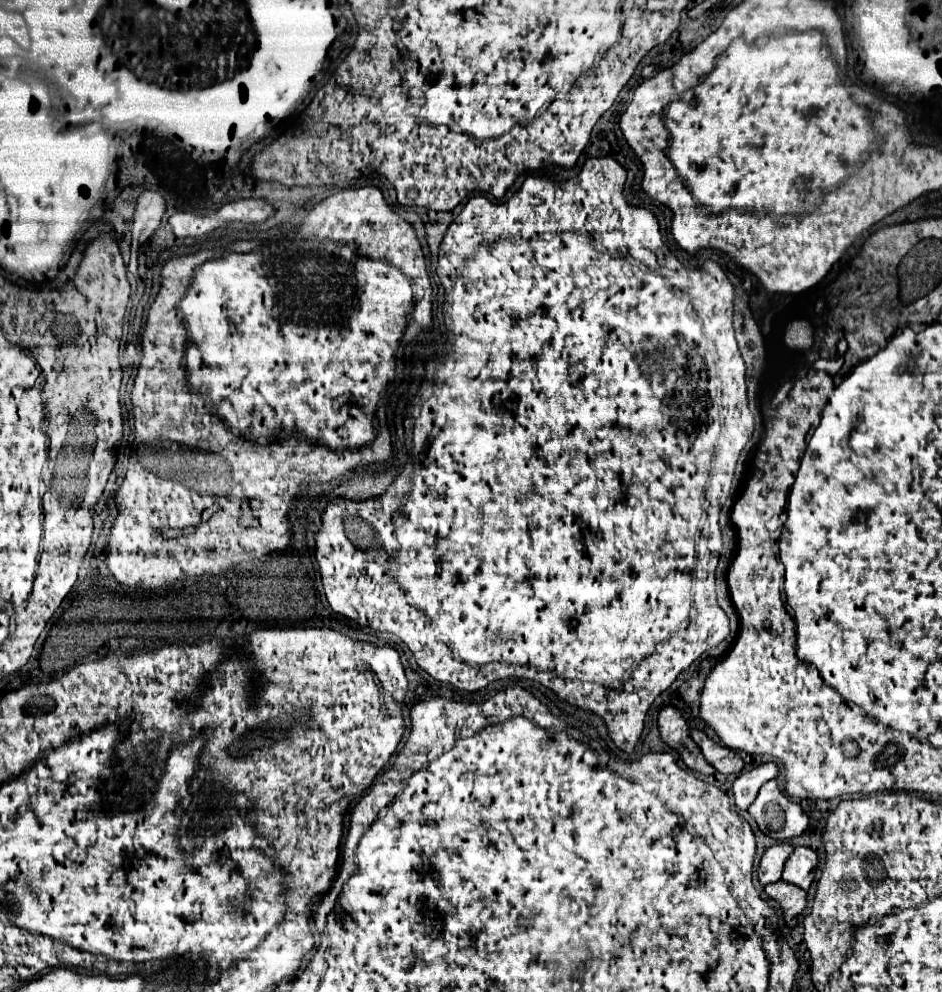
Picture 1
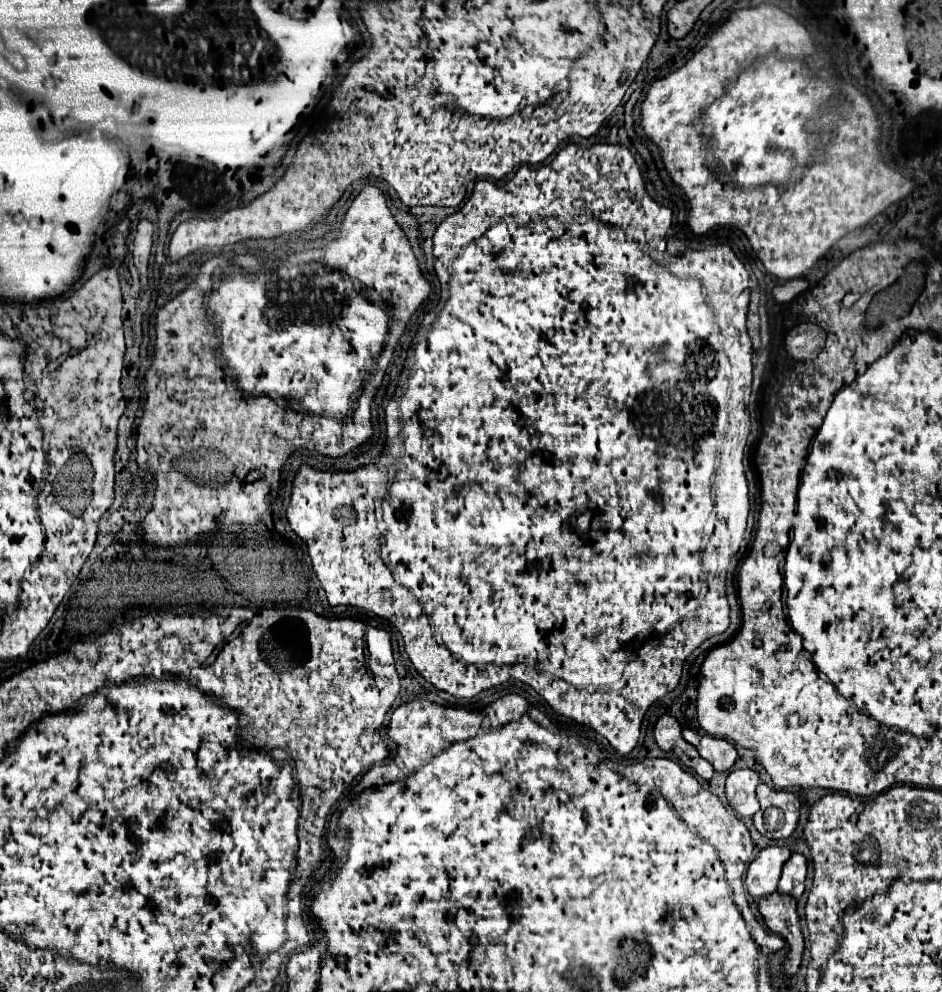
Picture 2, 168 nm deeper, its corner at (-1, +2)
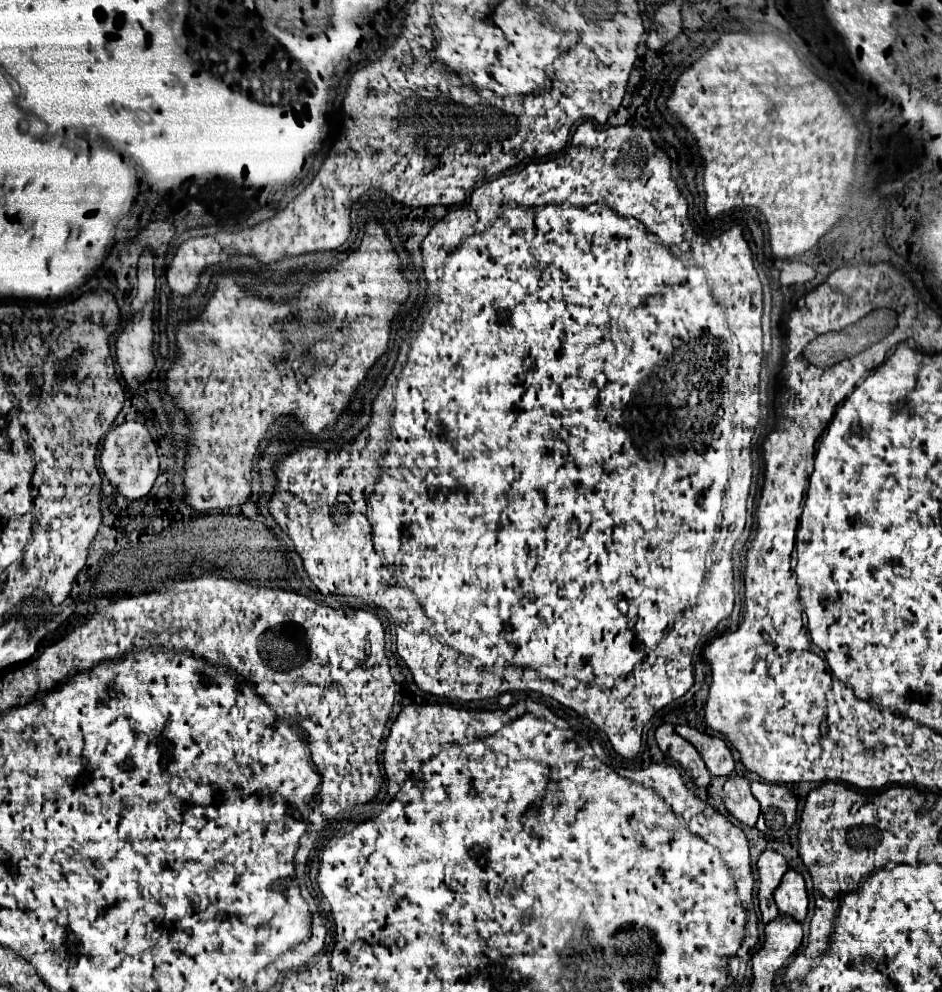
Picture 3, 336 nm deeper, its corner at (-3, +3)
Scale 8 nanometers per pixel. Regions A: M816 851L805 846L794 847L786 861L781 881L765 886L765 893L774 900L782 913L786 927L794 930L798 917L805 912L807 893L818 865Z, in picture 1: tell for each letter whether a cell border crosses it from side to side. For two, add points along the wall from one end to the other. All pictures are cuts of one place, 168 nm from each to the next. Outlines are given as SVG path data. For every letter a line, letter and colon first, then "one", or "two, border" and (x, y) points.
A: two, border (781, 880), (800, 887), (805, 891)

